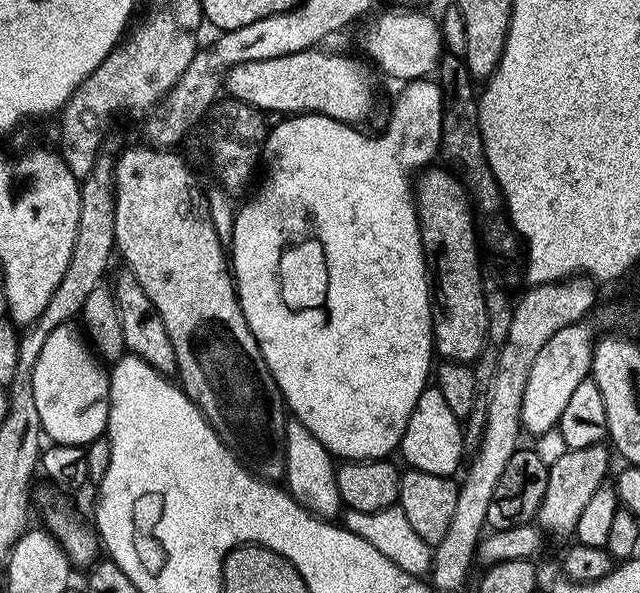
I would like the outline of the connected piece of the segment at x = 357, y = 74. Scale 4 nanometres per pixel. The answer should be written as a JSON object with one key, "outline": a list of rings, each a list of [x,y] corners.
{"outline":[[[324,48],[294,52],[290,56],[278,56],[274,60],[243,62],[225,73],[222,86],[225,91],[229,90],[232,93],[229,95],[235,101],[245,102],[246,105],[265,111],[269,115],[321,114],[339,122],[360,124],[363,118],[372,114],[372,78],[368,75],[367,68],[344,54],[327,54]]]}

